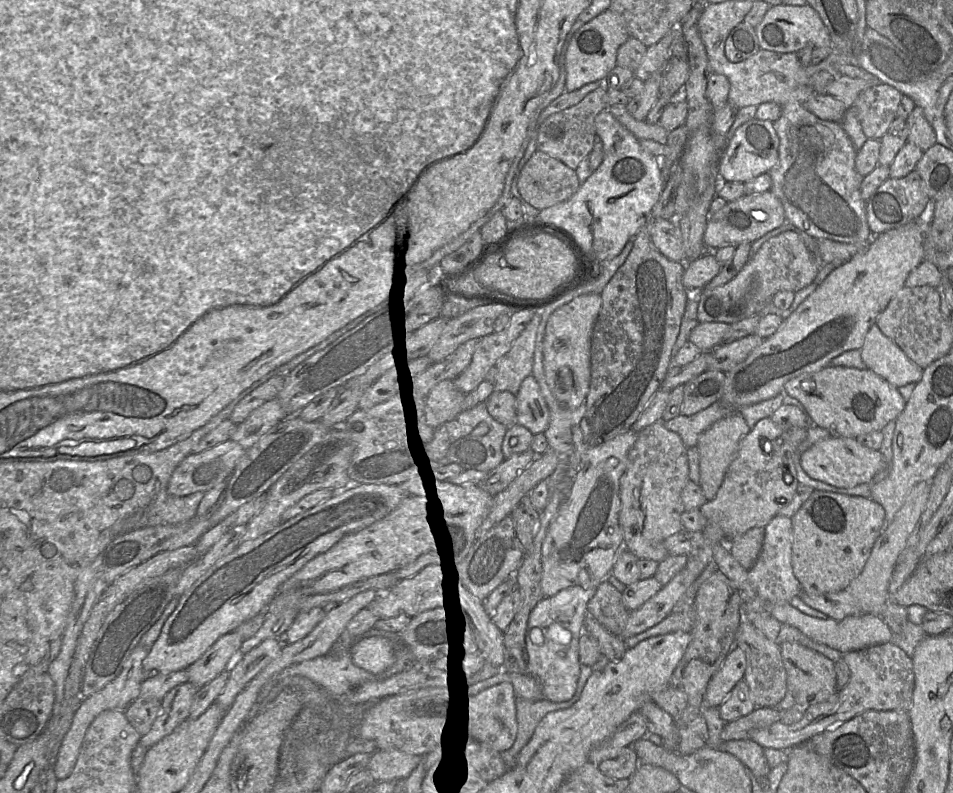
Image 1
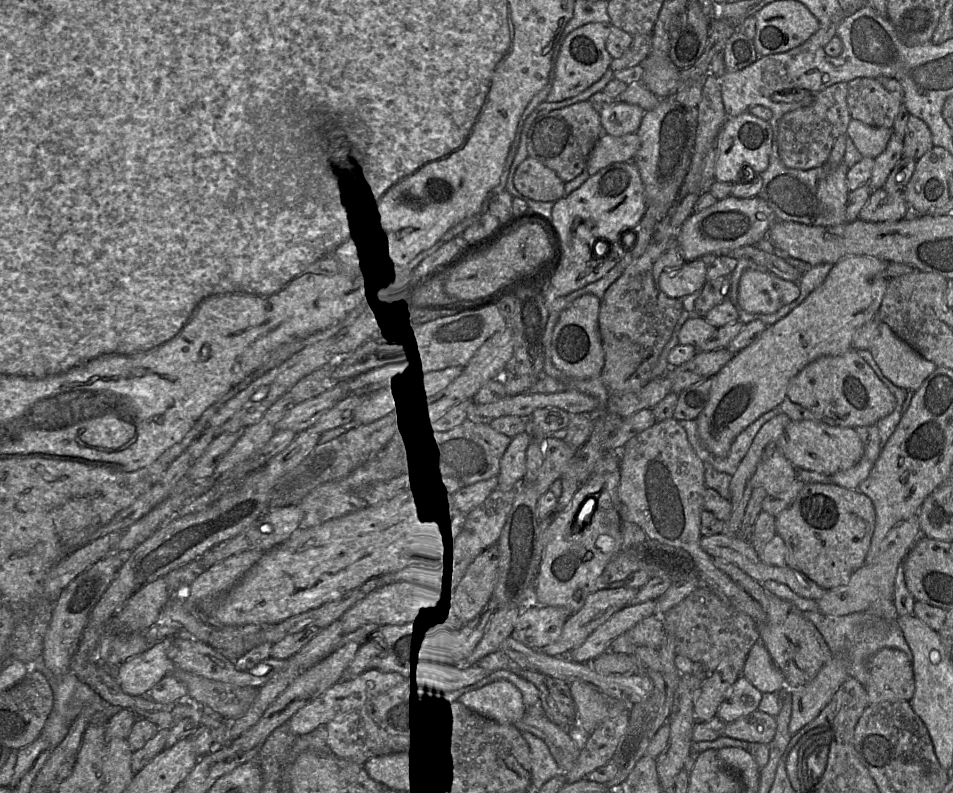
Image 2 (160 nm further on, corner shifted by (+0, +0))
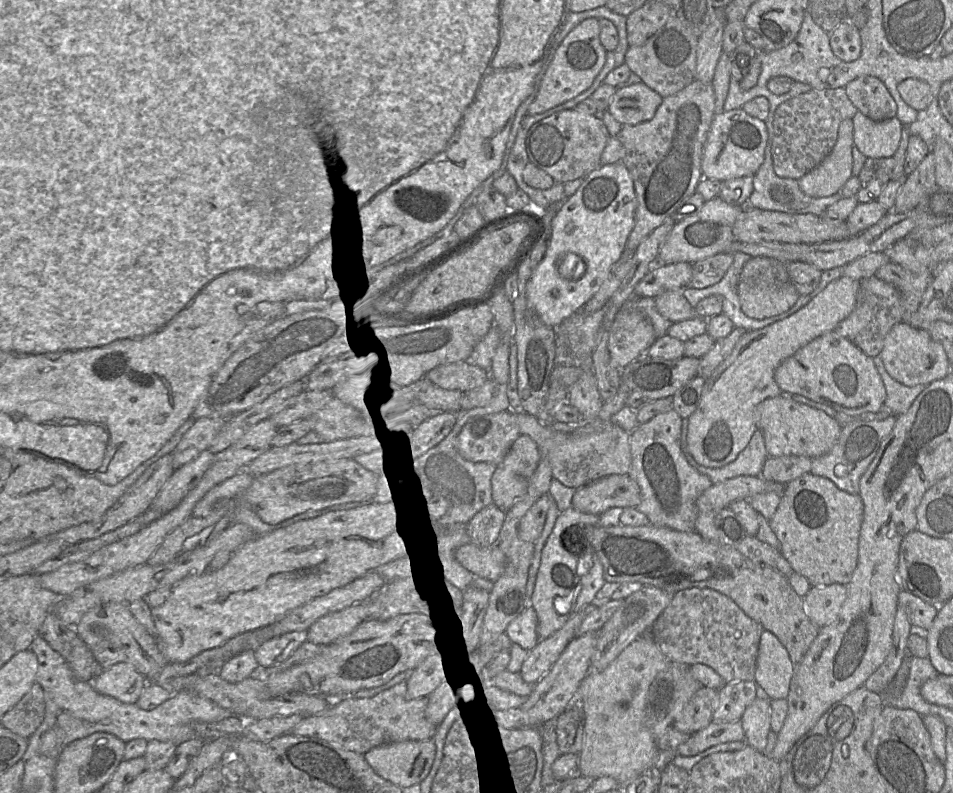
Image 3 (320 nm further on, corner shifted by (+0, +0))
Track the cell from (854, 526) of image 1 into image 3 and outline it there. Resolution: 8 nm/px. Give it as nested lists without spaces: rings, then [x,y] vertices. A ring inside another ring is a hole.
[[[806,473],[786,484],[769,526],[793,572],[804,576],[812,587],[848,585],[858,563],[863,517],[859,494],[847,493],[828,478]]]

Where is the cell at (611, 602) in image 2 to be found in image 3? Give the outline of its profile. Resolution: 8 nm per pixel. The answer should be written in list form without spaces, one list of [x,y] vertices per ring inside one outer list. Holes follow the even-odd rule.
[[[588,605],[574,614],[566,624],[545,640],[541,640],[522,664],[521,676],[533,684],[538,682],[557,661],[568,644],[576,637],[584,617],[598,605]]]

